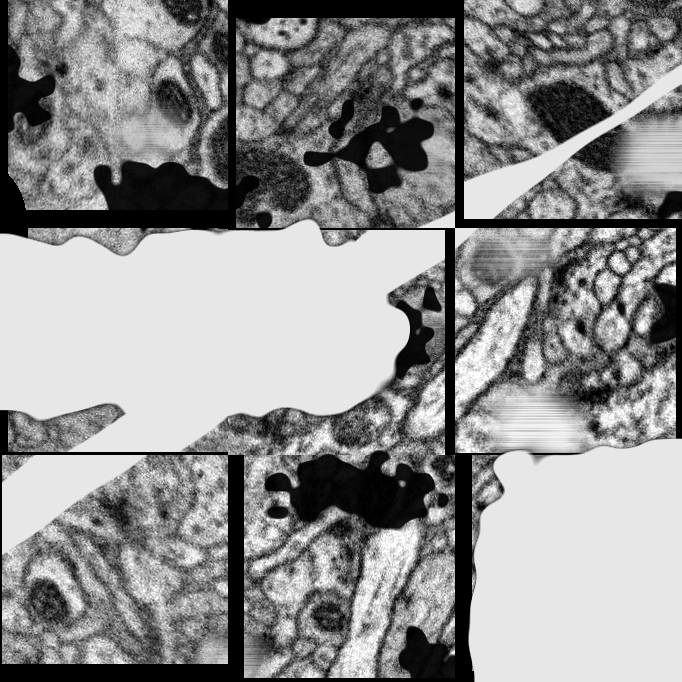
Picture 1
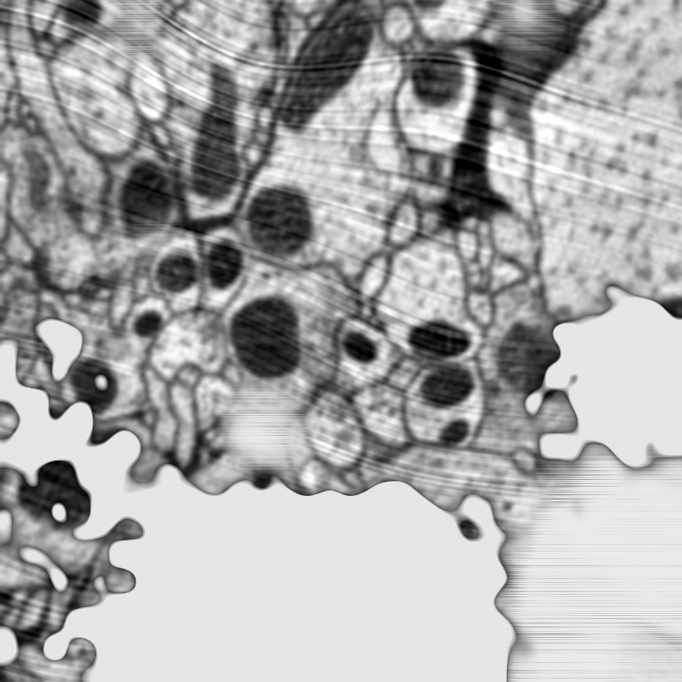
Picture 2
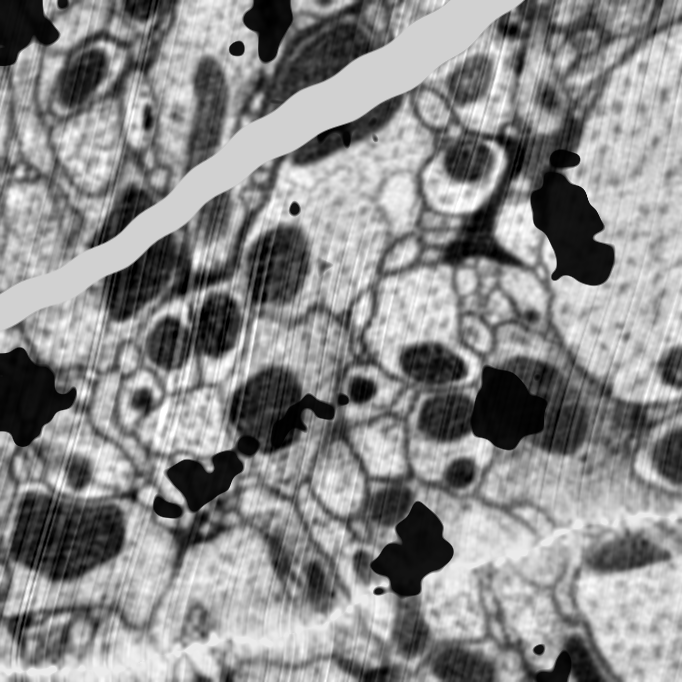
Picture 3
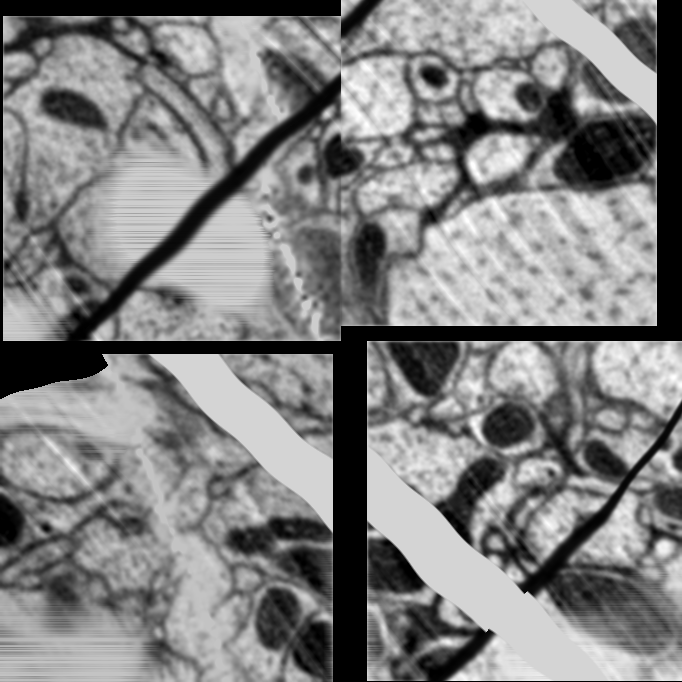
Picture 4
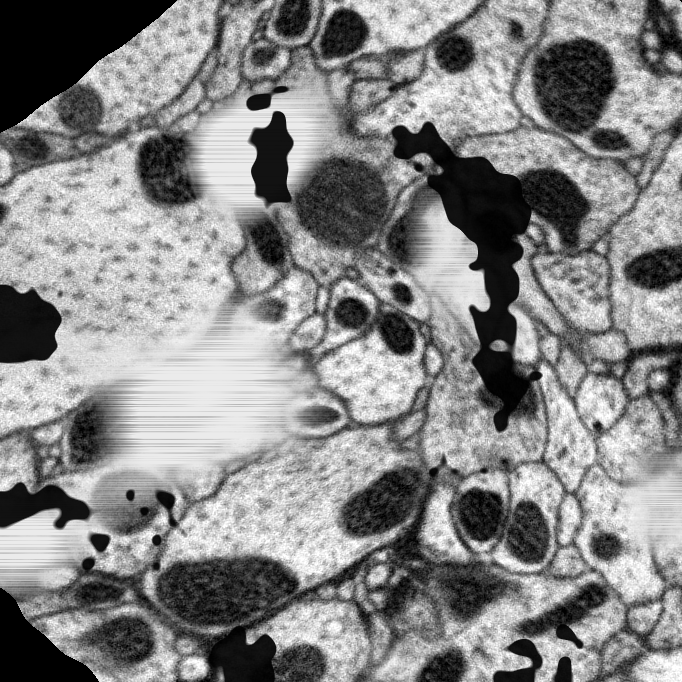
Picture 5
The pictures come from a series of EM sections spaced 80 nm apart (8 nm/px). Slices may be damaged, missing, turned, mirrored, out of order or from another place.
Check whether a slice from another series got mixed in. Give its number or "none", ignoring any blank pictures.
1

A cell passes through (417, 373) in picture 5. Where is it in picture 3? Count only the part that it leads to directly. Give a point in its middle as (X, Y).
(414, 331)

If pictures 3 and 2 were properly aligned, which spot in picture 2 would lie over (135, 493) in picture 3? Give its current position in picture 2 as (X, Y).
(142, 412)

